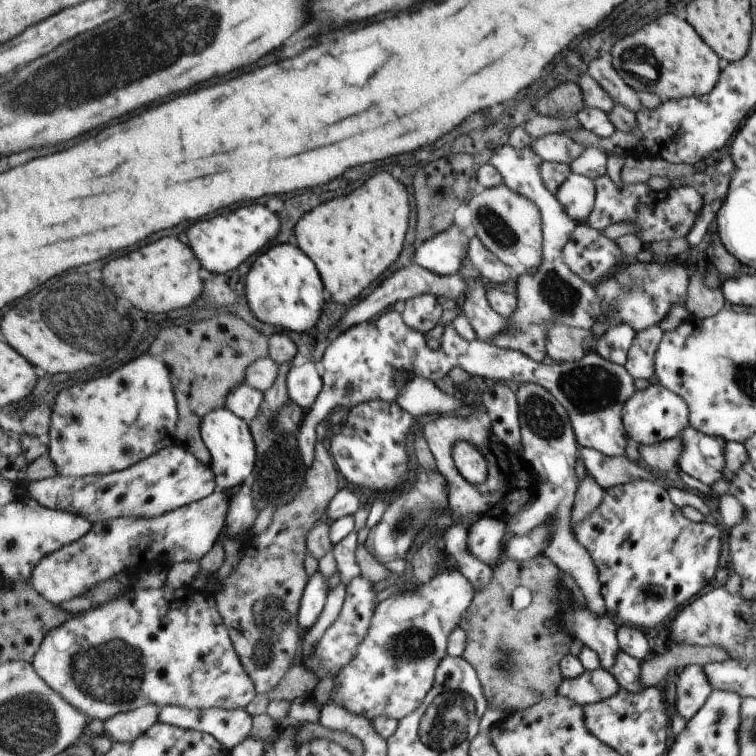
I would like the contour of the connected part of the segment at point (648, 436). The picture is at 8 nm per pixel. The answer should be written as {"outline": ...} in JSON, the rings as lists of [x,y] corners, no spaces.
{"outline":[[[649,385],[645,390],[638,390],[623,402],[621,422],[628,438],[639,445],[653,445],[668,441],[683,432],[688,426],[688,405],[678,394],[673,394],[668,387]]]}

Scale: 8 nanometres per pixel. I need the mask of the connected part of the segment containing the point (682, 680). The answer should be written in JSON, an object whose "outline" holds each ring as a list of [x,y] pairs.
{"outline":[[[697,664],[683,667],[677,675],[674,709],[683,720],[688,721],[703,708],[713,688],[703,668]]]}

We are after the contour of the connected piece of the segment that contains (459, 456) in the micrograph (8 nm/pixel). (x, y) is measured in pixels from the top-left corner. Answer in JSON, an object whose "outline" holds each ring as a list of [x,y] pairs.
{"outline":[[[457,440],[452,460],[460,474],[472,484],[483,484],[488,478],[488,463],[472,442]]]}

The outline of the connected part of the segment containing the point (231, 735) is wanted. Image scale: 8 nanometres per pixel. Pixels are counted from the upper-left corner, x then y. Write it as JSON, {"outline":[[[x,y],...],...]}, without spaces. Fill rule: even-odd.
{"outline":[[[169,705],[161,708],[159,722],[212,734],[230,751],[241,746],[241,742],[245,742],[253,730],[253,718],[246,709],[213,707],[191,710]]]}

